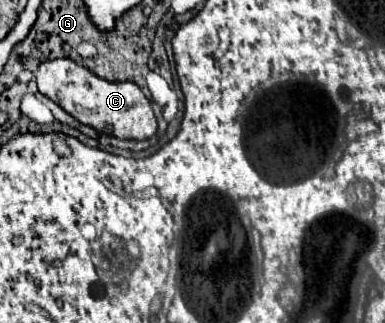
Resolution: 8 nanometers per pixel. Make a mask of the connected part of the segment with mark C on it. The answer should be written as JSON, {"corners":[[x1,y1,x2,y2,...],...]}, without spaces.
{"corners":[[68,57,40,63,34,77,40,93,58,103,74,119,100,133,114,135,118,139,150,139,158,129,150,101,132,81,106,81]]}

